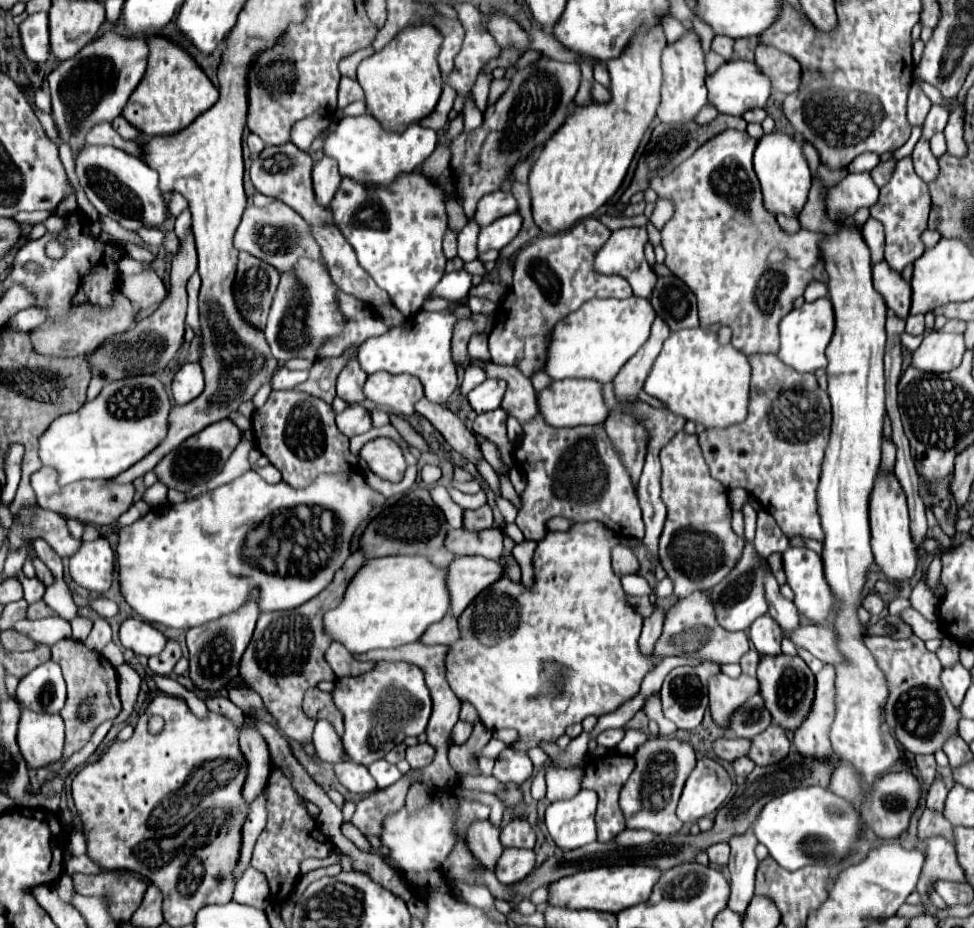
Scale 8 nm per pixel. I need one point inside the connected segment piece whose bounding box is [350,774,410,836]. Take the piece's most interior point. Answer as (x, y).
(370, 812)

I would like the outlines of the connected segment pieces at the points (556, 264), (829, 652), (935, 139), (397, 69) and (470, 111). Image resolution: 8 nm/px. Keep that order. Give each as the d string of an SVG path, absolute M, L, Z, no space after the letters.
M584 218L576 222L572 228L556 234L542 234L530 244L522 246L520 252L514 258L514 284L512 292L504 298L504 302L498 306L496 326L490 332L490 356L494 364L502 366L516 366L526 378L532 378L536 372L542 372L548 358L548 346L552 340L552 330L556 322L560 322L570 312L578 310L584 302L592 298L628 298L632 296L632 290L628 292L628 282L622 276L600 276L592 270L592 260L596 252L602 248L602 244L610 238L610 230L600 224L596 218Z
M800 624L794 628L794 632L782 630L782 636L790 640L796 648L808 650L812 656L834 664L838 660L838 652L834 646L834 636L828 626L818 626L818 624Z
M934 134L930 138L930 148L932 148L932 154L936 158L940 158L944 152L946 152L946 140L944 140L944 134Z
M406 26L390 44L358 66L358 82L366 94L368 114L374 116L384 130L404 132L410 124L426 118L442 94L442 76L436 62L442 36L432 26Z
M468 96L468 104L464 108L464 130L474 130L480 124L482 124L482 112L474 108L474 104L470 104L470 96Z

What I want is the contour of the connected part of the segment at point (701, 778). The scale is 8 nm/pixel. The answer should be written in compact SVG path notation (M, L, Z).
M698 758L696 768L686 780L676 816L682 822L696 822L720 808L730 794L732 780L728 772L712 758Z

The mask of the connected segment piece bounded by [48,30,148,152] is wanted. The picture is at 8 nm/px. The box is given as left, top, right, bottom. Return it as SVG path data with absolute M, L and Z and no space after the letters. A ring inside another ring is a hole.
M108 30L96 42L84 46L76 56L60 62L48 76L52 92L52 116L60 132L60 140L68 142L72 150L80 150L84 134L96 122L112 122L120 116L130 94L140 84L148 64L148 44L144 38L122 38L116 30Z

